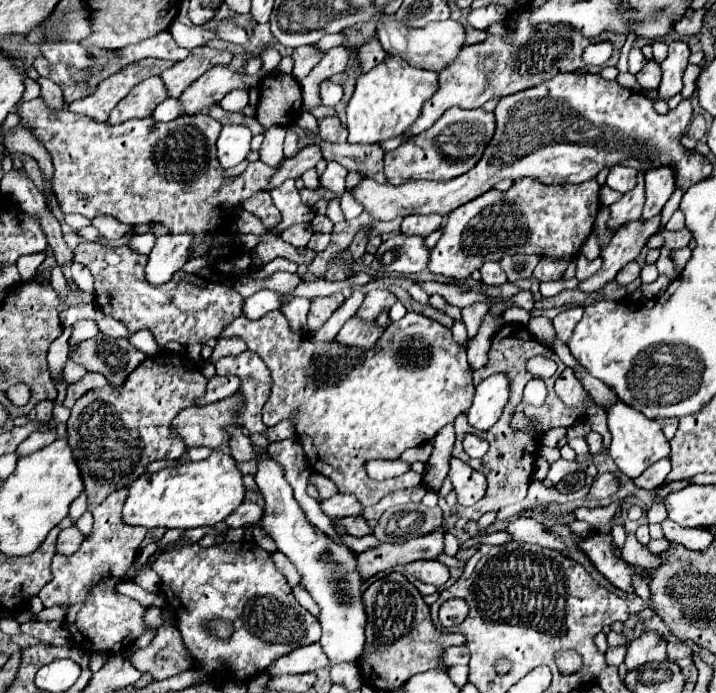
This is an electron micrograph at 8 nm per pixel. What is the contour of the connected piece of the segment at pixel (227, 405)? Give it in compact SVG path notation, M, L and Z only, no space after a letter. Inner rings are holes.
M237 394L215 402L211 406L191 406L181 410L173 418L173 432L185 442L187 450L195 446L207 446L217 450L225 446L229 436L225 434L227 424L237 424L235 410L243 406L243 400Z

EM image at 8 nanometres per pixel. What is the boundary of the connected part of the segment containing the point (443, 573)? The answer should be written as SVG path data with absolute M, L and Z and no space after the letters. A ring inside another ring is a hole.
M417 560L417 562L409 562L405 566L395 566L397 572L405 570L409 574L413 574L417 580L425 582L425 584L433 584L437 588L443 588L445 582L449 580L449 568L437 560Z

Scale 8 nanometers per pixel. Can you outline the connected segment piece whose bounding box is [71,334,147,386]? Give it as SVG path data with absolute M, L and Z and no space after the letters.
M103 334L81 342L71 360L85 366L87 372L101 372L111 386L121 386L147 356L133 344L105 344L101 338Z

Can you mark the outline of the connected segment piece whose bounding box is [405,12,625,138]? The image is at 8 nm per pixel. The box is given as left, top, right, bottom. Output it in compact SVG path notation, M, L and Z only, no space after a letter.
M519 12L511 14L507 18L507 36L487 36L485 42L465 46L461 48L461 54L445 66L445 70L439 72L439 88L435 90L433 98L425 102L421 108L421 118L413 122L413 128L405 130L405 136L417 136L419 132L431 128L443 114L445 110L459 106L459 108L479 108L487 100L497 98L497 96L509 96L515 92L521 92L525 88L533 88L559 72L573 72L575 68L585 68L593 74L603 70L605 66L617 66L621 48L625 44L625 36L621 34L607 34L611 44L613 44L613 54L603 66L589 66L583 62L583 50L593 44L593 40L583 38L579 32L569 30L567 26L531 26L529 16L519 16Z

